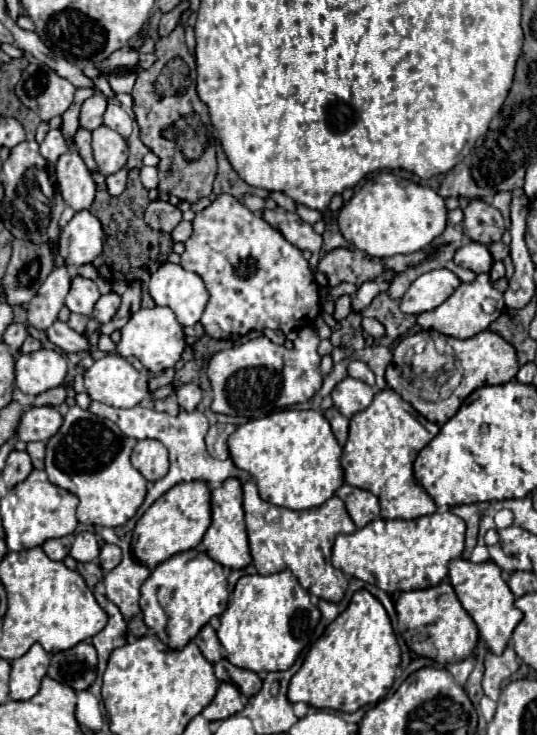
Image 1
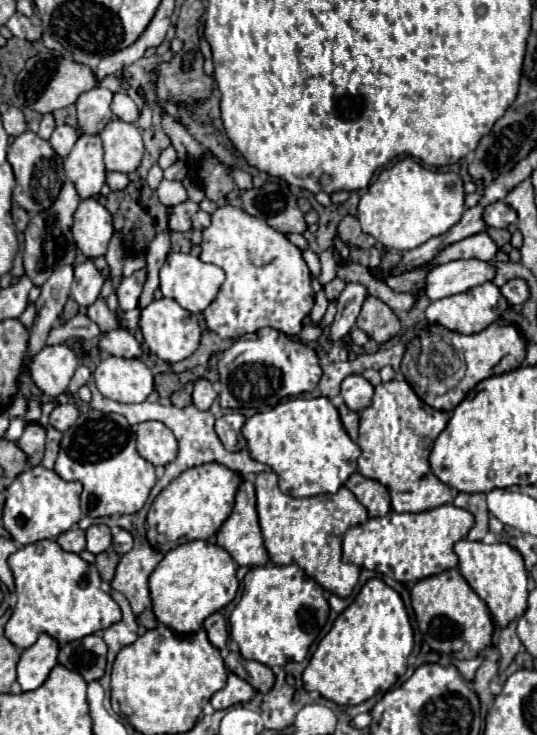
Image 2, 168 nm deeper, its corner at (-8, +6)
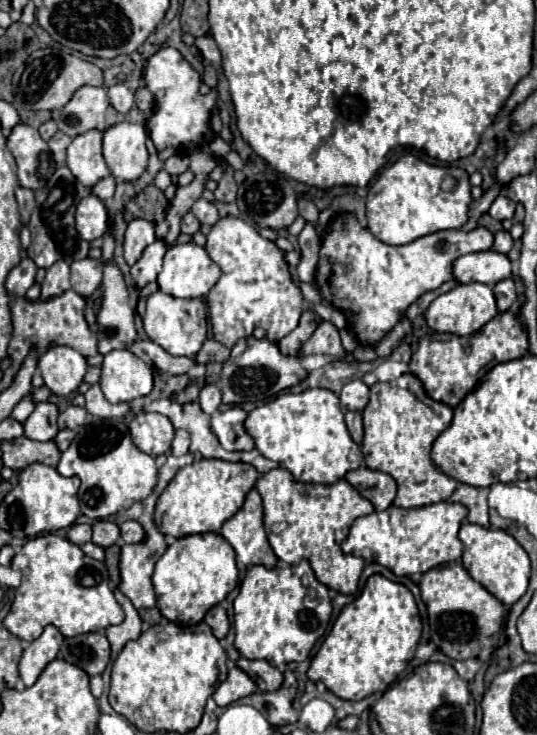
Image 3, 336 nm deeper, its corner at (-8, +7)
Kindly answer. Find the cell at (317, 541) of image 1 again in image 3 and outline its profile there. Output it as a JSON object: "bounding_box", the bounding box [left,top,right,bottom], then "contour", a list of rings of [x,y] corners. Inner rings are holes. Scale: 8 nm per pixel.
{"bounding_box":[255,468,375,594],"contour":[[[285,468],[261,474],[255,488],[263,498],[265,532],[275,556],[287,564],[307,560],[321,584],[341,594],[355,594],[365,560],[343,554],[341,544],[347,538],[353,520],[369,516],[375,510],[373,504],[365,500],[347,480],[339,480],[329,486],[299,484],[293,482]]]}

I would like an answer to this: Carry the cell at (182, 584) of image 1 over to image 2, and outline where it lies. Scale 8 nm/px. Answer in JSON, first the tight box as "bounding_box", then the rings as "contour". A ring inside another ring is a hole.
{"bounding_box":[149,541,239,649],"contour":[[[189,541],[171,549],[149,577],[149,591],[153,599],[155,617],[177,633],[195,633],[197,629],[205,627],[209,641],[217,649],[225,649],[229,637],[227,621],[221,613],[215,611],[235,599],[239,587],[235,573],[237,563],[225,549],[215,543]]]}

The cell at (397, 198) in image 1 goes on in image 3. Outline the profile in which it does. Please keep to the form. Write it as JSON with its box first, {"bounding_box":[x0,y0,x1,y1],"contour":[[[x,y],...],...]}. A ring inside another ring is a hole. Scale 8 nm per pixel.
{"bounding_box":[367,154,471,246],"contour":[[[405,154],[395,164],[385,168],[371,184],[367,194],[367,222],[371,234],[381,242],[401,246],[439,230],[461,228],[467,222],[469,204],[471,186],[465,170],[429,166],[419,158]]]}

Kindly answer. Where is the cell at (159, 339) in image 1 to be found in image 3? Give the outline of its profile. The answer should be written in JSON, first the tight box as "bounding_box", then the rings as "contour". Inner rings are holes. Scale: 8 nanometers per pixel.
{"bounding_box":[143,290,207,356],"contour":[[[157,290],[147,298],[147,312],[143,318],[145,334],[171,356],[195,356],[207,338],[207,312],[199,298],[181,300]],[[187,322],[187,328],[185,328]]]}

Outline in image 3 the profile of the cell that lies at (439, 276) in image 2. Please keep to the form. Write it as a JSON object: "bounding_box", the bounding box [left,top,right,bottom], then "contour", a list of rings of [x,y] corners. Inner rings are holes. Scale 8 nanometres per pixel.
{"bounding_box":[453,250,511,286],"contour":[[[493,250],[465,254],[453,262],[453,280],[459,284],[481,282],[495,286],[505,278],[511,278],[511,262],[505,254]]]}

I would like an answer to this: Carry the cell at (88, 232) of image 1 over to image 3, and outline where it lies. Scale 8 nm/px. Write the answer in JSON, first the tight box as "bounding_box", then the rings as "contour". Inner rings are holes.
{"bounding_box":[75,194,109,242],"contour":[[[91,194],[79,202],[75,220],[77,220],[77,232],[87,242],[101,238],[109,228],[107,208],[95,194]]]}

